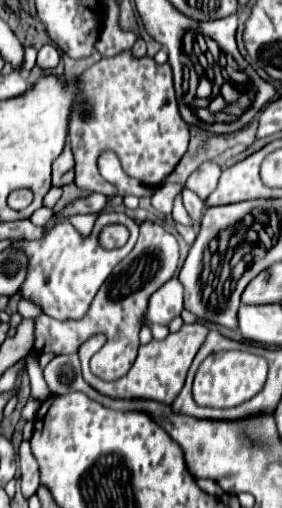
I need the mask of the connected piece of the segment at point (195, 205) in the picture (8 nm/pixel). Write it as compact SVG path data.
M183 189L183 205L185 205L185 209L187 209L193 225L199 227L201 217L203 217L203 205L205 203L195 193L189 193L189 189Z

